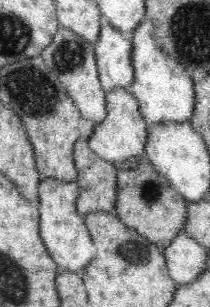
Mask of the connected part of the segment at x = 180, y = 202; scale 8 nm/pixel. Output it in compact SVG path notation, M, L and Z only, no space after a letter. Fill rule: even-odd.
M142 155L124 159L113 166L117 176L116 199L113 202L115 214L126 226L163 250L172 242L174 235L184 232L185 198Z

